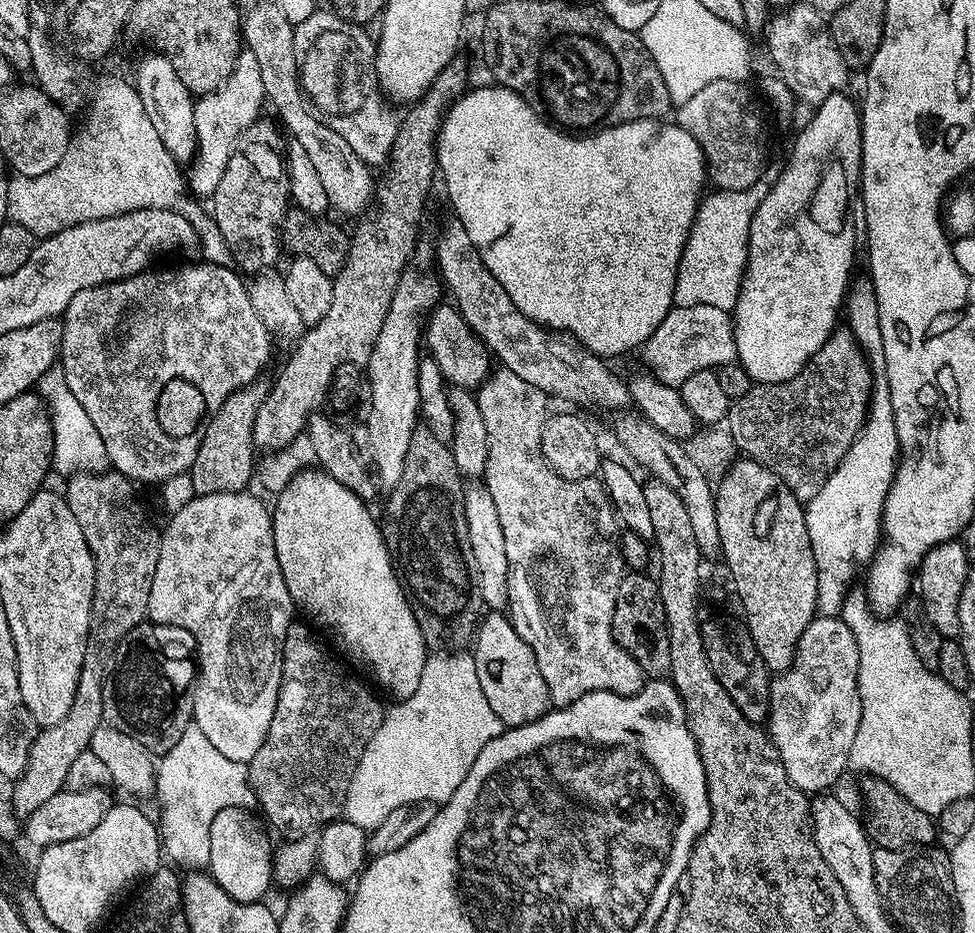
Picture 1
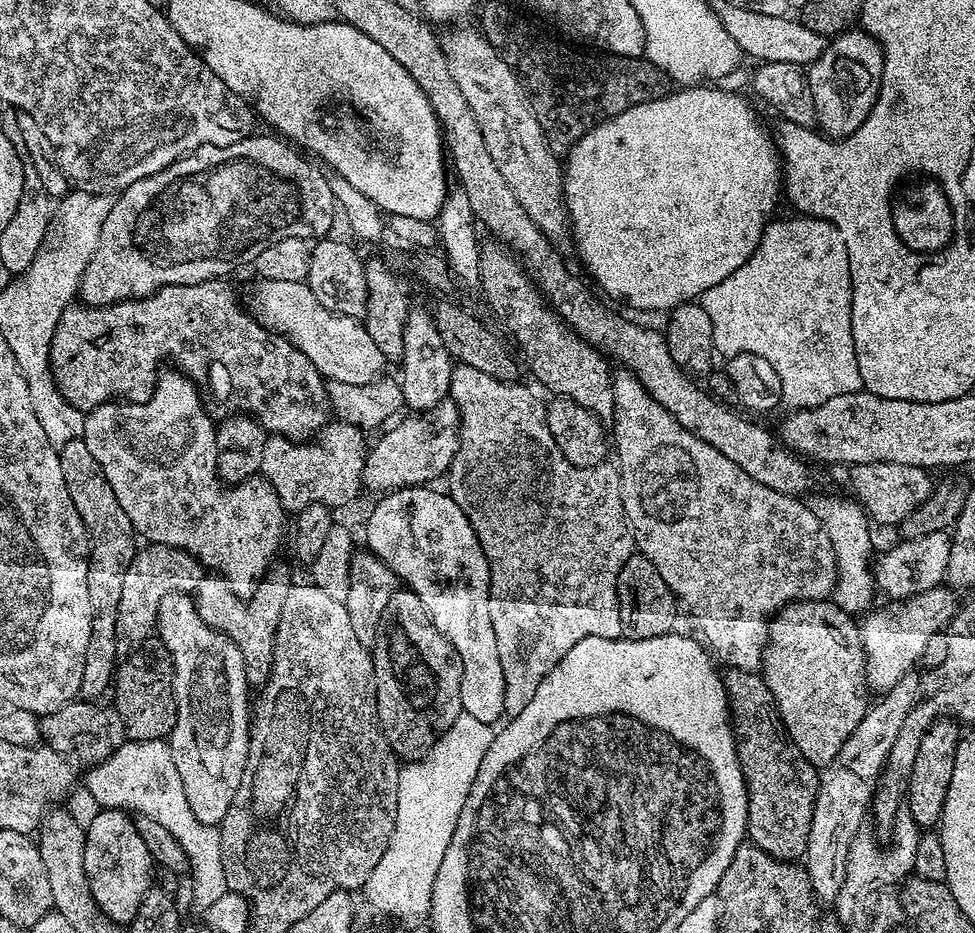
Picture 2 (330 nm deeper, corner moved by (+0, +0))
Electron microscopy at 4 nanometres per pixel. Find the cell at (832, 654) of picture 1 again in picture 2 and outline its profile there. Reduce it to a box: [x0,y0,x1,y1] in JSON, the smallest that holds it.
[860,586,957,693]

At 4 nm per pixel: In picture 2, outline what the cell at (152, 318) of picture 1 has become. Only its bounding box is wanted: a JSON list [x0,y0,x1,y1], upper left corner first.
[82,370,284,598]

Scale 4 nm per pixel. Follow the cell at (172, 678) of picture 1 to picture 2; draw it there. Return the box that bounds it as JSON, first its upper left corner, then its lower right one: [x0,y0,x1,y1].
[114,638,176,740]

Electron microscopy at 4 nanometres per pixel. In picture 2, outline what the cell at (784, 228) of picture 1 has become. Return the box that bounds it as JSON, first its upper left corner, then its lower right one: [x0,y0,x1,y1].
[807,30,884,138]

